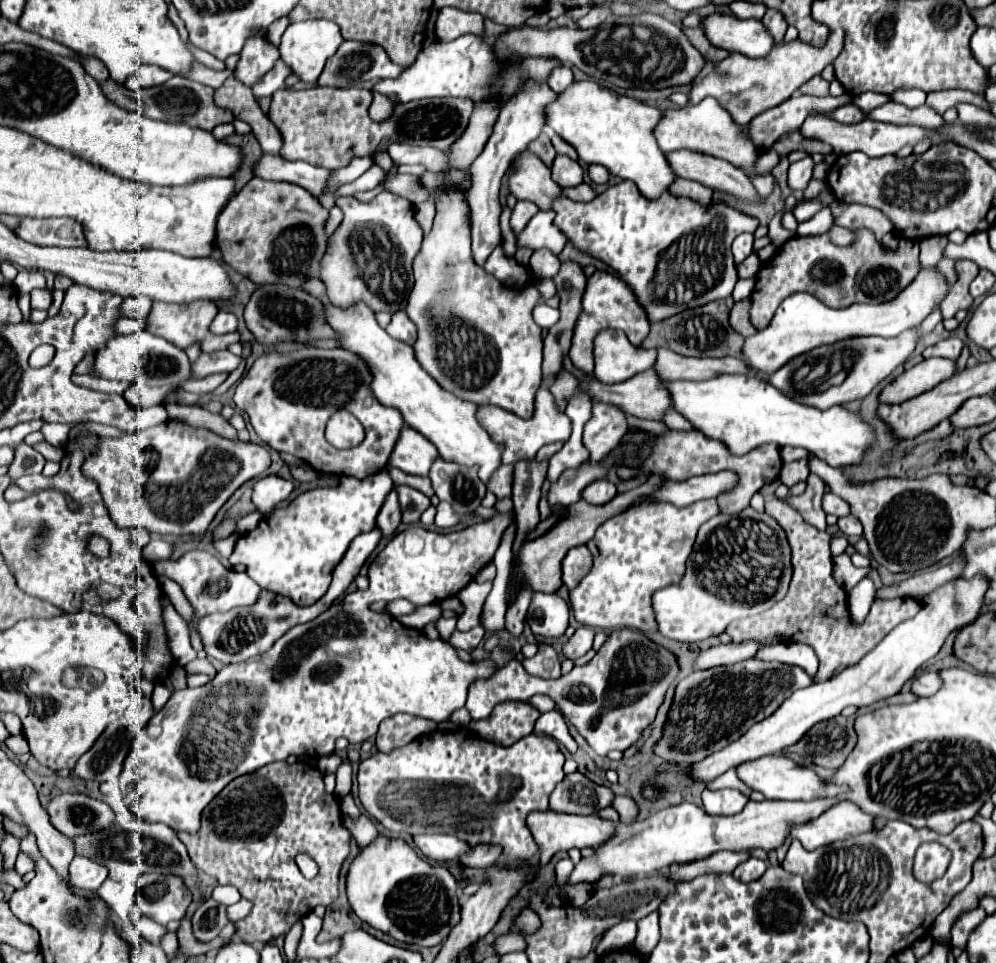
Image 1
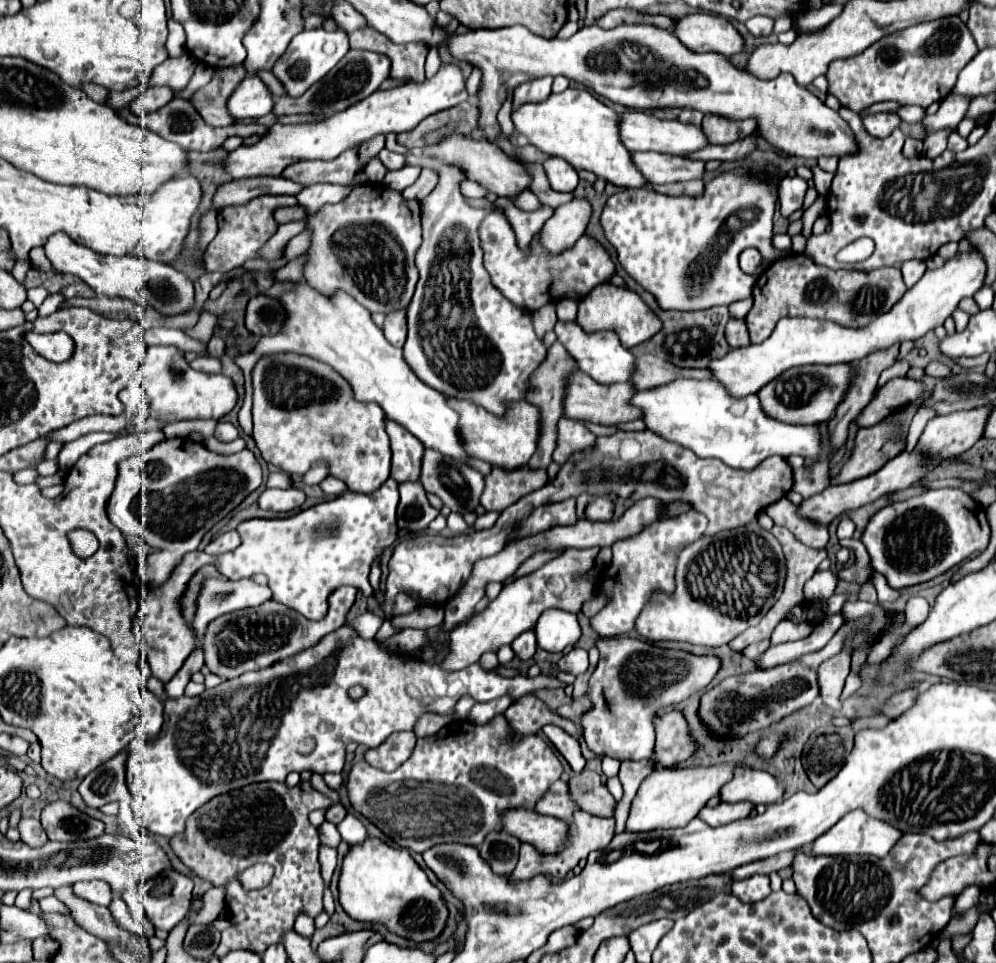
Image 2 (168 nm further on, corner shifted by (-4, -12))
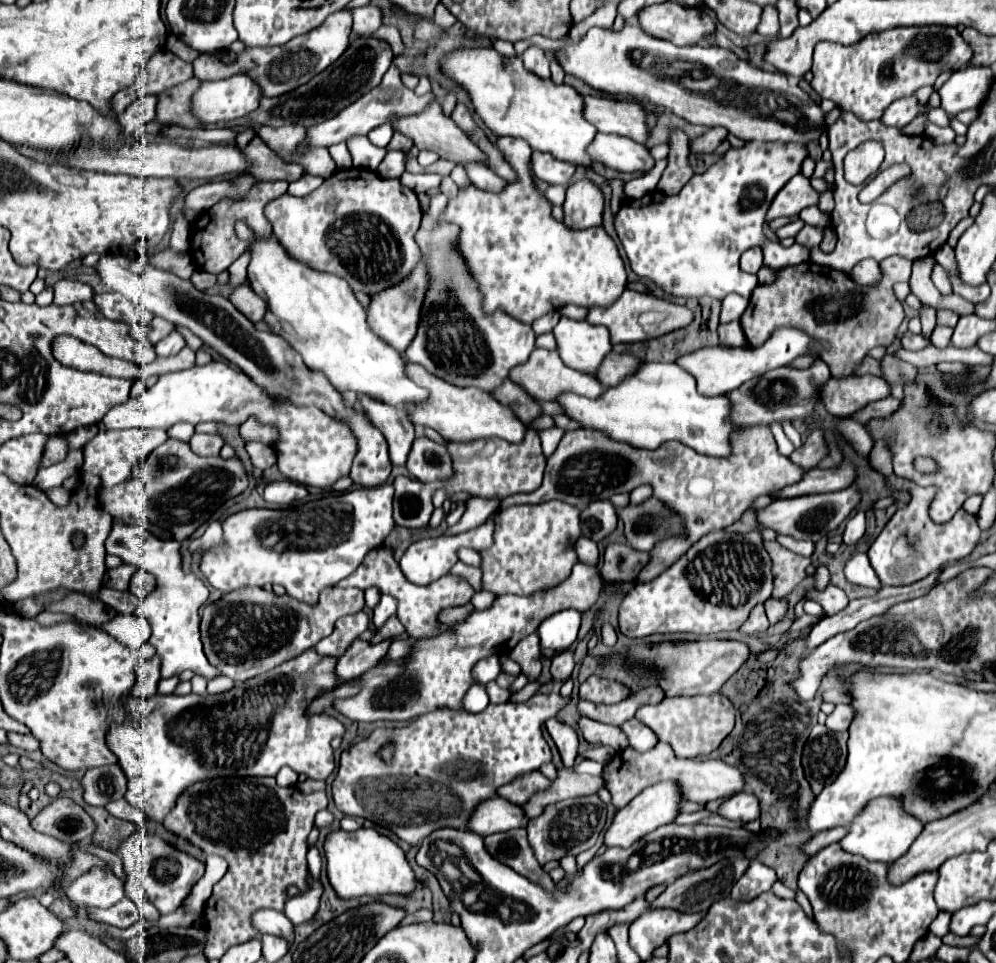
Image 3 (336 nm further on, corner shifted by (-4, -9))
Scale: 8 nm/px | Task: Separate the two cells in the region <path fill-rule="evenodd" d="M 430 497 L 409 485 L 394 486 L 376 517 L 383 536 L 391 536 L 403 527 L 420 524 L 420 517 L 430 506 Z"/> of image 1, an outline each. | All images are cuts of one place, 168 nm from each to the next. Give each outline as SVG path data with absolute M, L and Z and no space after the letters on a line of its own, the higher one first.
M398 485L396 489L401 506L403 527L420 524L421 515L430 506L430 497L409 485Z
M394 486L389 494L386 494L385 502L376 517L376 526L379 526L379 529L383 532L383 536L391 536L391 534L394 534L401 529L401 518L402 512L398 498L398 491L396 486Z

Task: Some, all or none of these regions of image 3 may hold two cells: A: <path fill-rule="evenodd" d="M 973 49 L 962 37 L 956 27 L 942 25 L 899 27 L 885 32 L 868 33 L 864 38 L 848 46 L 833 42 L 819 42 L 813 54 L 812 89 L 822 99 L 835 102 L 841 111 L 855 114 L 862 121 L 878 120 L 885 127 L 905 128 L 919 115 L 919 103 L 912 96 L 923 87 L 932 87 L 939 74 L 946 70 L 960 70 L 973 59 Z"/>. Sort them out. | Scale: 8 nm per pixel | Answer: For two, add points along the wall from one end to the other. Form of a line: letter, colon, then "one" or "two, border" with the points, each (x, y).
A: two, border (911, 96), (903, 96), (894, 100), (878, 119)

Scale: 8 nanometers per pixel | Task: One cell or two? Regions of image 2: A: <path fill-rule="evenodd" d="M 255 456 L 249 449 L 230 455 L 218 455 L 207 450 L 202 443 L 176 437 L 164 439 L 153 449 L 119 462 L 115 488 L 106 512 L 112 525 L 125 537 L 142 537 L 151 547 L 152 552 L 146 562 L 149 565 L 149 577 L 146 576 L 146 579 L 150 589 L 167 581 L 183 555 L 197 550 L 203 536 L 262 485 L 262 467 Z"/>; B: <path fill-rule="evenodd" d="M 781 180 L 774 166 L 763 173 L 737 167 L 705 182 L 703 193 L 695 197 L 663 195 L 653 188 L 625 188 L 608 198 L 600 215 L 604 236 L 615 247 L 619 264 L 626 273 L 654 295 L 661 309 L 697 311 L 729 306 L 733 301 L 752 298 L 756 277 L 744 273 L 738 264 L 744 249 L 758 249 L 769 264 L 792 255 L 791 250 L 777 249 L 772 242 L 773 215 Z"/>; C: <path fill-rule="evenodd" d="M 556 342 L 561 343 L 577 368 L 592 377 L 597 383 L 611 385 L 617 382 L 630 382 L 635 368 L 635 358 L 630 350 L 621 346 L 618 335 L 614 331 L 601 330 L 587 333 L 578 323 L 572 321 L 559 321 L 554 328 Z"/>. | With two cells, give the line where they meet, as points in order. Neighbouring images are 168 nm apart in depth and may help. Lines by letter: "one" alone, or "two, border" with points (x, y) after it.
A: one
B: one
C: one

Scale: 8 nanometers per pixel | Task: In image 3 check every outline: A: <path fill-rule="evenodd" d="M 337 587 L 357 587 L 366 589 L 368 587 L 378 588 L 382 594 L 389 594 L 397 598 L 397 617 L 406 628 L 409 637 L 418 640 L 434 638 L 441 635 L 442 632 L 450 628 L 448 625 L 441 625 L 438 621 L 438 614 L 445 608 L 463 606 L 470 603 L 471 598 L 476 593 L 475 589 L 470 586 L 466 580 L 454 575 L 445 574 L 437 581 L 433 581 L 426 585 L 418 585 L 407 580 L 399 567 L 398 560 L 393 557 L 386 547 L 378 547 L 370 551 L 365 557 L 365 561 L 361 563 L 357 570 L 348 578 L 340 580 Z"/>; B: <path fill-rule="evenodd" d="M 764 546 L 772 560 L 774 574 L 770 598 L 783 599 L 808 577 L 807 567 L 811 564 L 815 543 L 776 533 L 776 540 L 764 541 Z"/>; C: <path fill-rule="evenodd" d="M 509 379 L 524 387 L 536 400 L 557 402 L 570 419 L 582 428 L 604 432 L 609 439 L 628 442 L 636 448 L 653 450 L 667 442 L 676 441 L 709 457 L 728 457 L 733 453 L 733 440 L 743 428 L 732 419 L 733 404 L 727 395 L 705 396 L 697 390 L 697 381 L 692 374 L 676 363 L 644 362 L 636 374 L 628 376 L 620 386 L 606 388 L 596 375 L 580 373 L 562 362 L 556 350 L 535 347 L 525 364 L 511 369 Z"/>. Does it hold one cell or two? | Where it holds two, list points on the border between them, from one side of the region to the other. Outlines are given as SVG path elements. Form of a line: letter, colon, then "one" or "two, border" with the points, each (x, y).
A: one
B: two, border (776, 538), (785, 547), (810, 557)
C: two, border (606, 389), (598, 397), (593, 398), (565, 392), (558, 399), (558, 402)

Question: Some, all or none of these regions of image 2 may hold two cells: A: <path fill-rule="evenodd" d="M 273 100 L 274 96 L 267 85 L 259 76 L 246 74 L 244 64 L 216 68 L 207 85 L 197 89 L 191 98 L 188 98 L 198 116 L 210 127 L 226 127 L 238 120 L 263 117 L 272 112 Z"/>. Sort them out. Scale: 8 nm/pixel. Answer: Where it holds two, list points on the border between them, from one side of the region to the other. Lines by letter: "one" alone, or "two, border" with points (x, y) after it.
A: two, border (246, 74), (233, 88), (225, 101), (226, 112), (236, 121)

